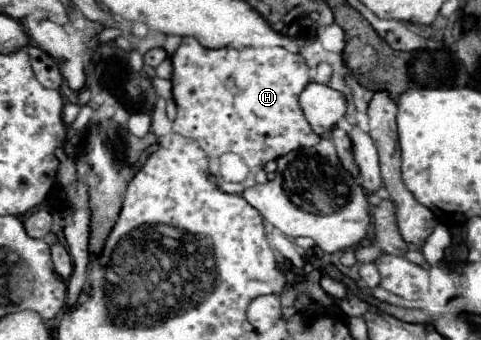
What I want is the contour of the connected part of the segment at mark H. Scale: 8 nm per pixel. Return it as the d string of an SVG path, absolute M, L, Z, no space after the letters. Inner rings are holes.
M185 37L179 49L171 57L173 61L173 99L177 103L177 119L173 121L173 131L193 139L201 151L207 155L209 165L223 153L233 151L245 159L251 169L251 177L243 187L253 183L253 175L263 169L267 162L276 160L295 149L305 149L317 145L321 139L315 135L303 117L297 103L299 93L309 83L309 67L303 57L289 53L283 47L243 47L243 49L207 49L195 41L195 37Z

